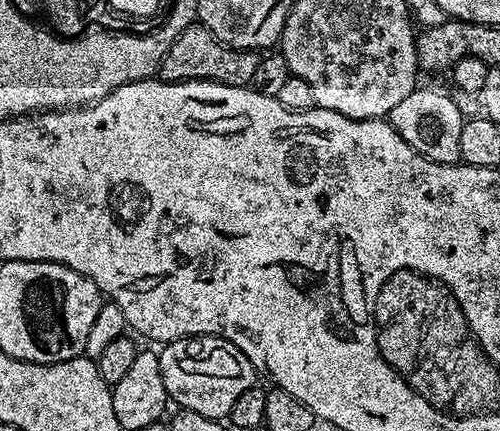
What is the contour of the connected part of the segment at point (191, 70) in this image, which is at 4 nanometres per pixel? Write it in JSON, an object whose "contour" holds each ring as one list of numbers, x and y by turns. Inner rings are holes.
{"contour":[[201,23,189,25,168,47,164,59,158,64,157,80,160,81,215,81,232,87,246,87,256,75,259,54,252,49,234,49,223,45]]}

